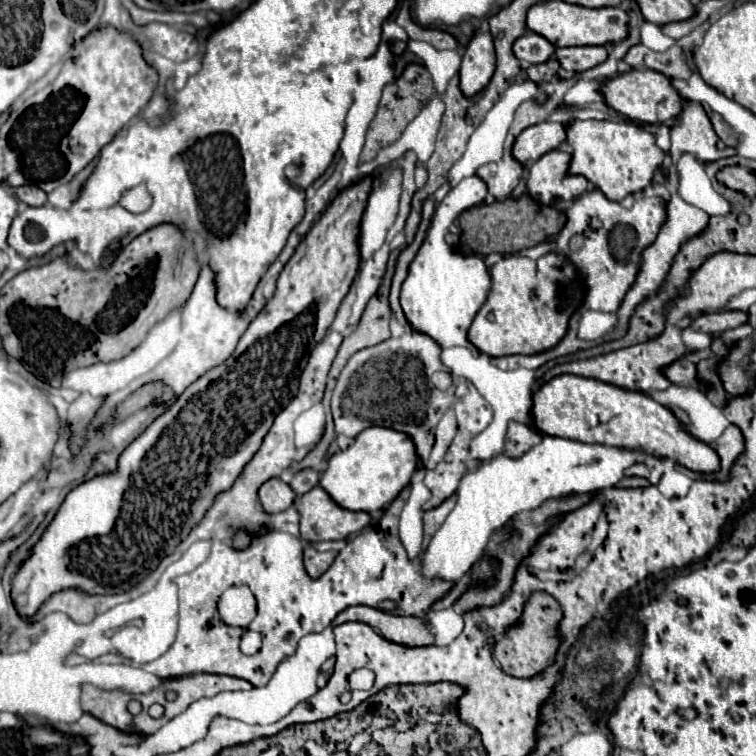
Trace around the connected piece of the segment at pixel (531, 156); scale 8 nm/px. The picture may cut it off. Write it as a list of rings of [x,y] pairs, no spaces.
[[[538,123],[528,129],[524,129],[514,145],[512,145],[512,157],[520,163],[536,161],[550,149],[564,143],[564,125],[562,123]]]

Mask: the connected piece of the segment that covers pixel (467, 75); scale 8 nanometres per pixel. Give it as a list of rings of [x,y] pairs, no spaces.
[[[478,31],[470,39],[460,67],[460,89],[466,97],[476,95],[484,85],[488,85],[494,73],[494,43],[488,31]]]

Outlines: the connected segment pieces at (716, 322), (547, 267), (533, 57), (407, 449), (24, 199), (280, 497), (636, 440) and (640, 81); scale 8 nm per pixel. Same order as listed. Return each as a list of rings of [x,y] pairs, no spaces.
[[[722,309],[716,313],[704,313],[700,317],[696,317],[690,325],[690,329],[694,331],[702,331],[702,333],[724,333],[726,329],[738,327],[742,323],[746,323],[748,315],[742,311],[730,311],[730,309]]]
[[[493,253],[485,257],[492,287],[486,303],[472,321],[468,341],[488,357],[532,355],[540,353],[540,349],[552,349],[552,345],[564,337],[570,315],[582,303],[584,287],[580,285],[572,263],[562,253],[546,253],[538,259],[505,256]]]
[[[526,33],[522,37],[518,37],[512,45],[512,51],[518,59],[526,61],[526,63],[544,63],[552,57],[552,49],[554,45],[550,45],[548,41],[544,41],[544,37],[536,35],[536,33]]]
[[[368,427],[348,449],[330,457],[328,469],[320,477],[320,487],[344,509],[374,513],[384,509],[408,485],[416,467],[416,449],[406,433],[384,427]]]
[[[22,185],[16,189],[16,197],[20,203],[26,203],[26,205],[32,205],[32,207],[38,207],[38,205],[44,205],[46,203],[46,193],[34,185]]]
[[[276,477],[268,479],[260,487],[260,503],[266,513],[286,511],[294,503],[294,497],[296,497],[296,493],[292,491],[292,487]]]
[[[570,373],[550,379],[534,393],[530,417],[532,425],[544,435],[574,439],[582,443],[638,449],[654,457],[674,459],[680,465],[700,473],[712,473],[720,469],[720,461],[716,453],[712,453],[712,447],[684,431],[670,409],[640,391],[620,389],[598,379],[578,377]]]
[[[630,69],[626,73],[618,73],[600,85],[600,93],[604,95],[608,107],[640,123],[664,123],[668,119],[674,119],[682,109],[680,95],[670,85],[670,79],[652,69]]]

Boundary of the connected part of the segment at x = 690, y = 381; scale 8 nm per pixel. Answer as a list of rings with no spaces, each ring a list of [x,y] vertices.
[[[678,359],[670,365],[664,367],[664,375],[668,377],[668,381],[672,383],[680,383],[680,385],[686,385],[686,387],[694,387],[694,389],[700,389],[698,381],[696,381],[696,367],[690,359]]]

